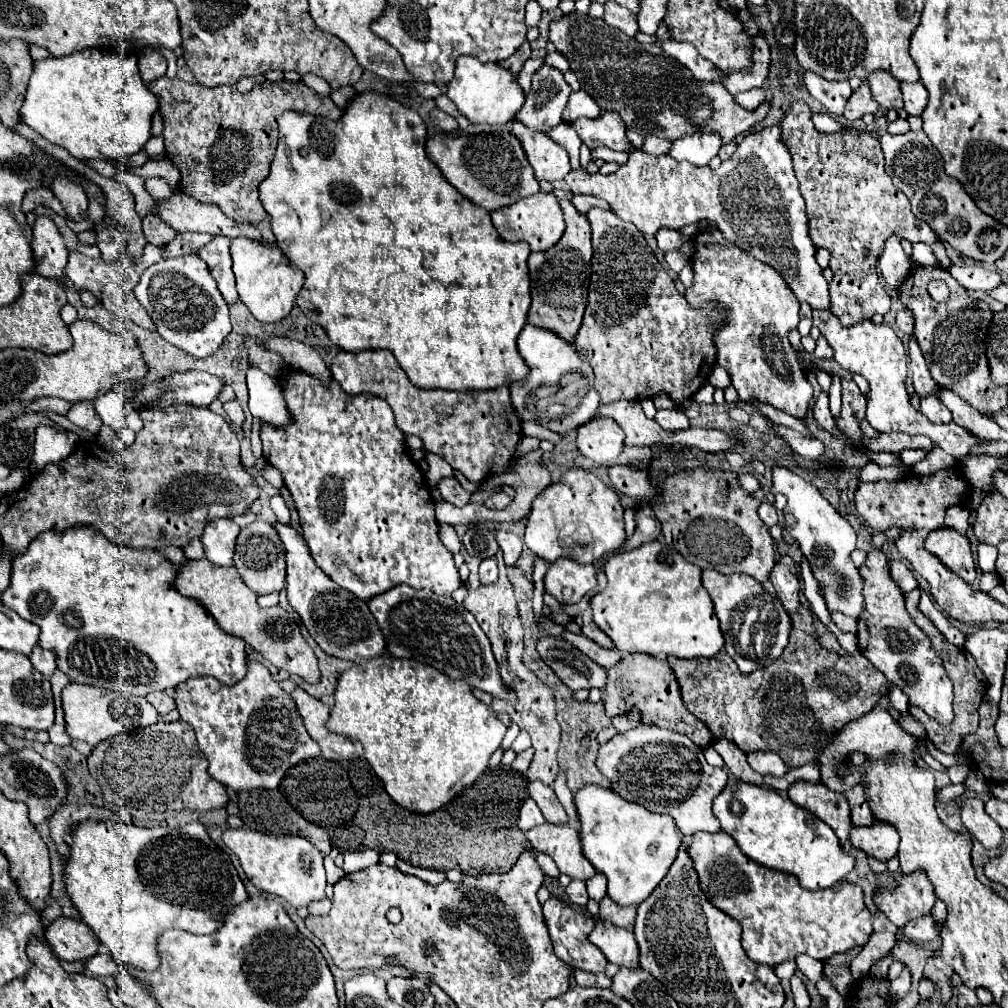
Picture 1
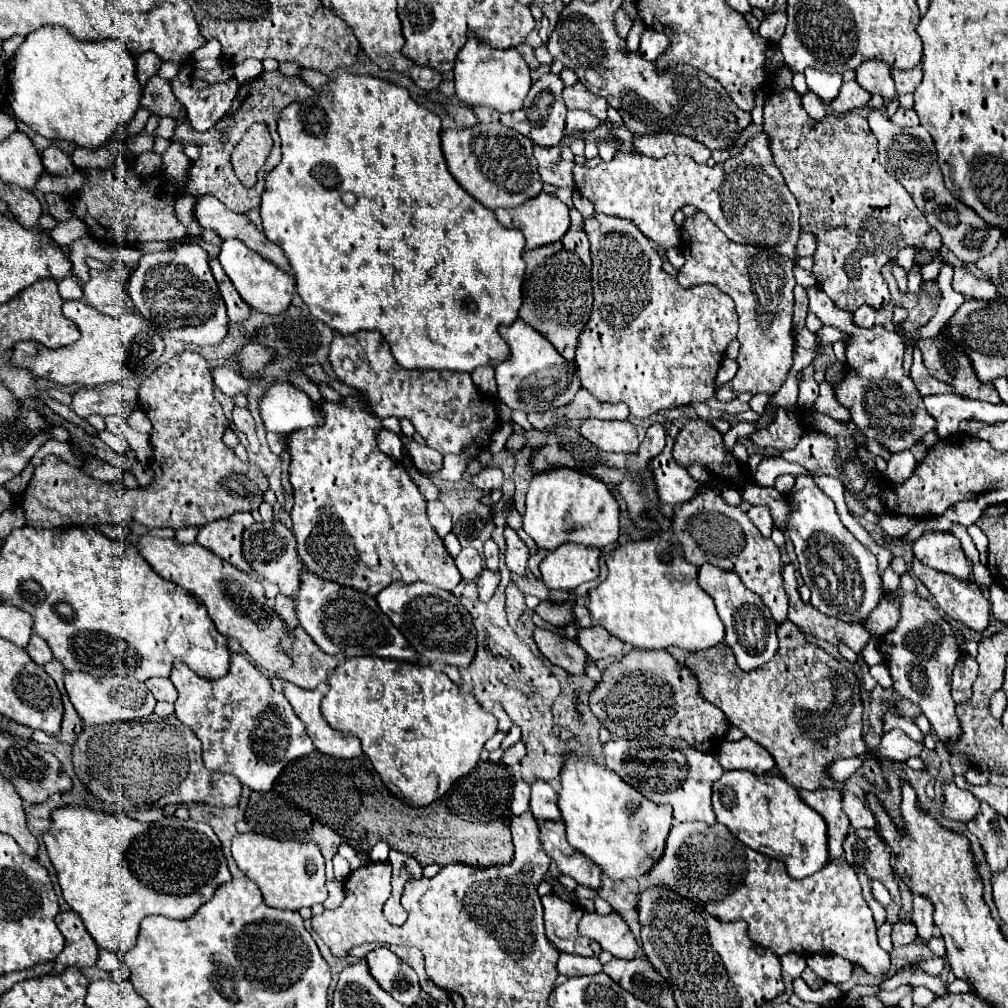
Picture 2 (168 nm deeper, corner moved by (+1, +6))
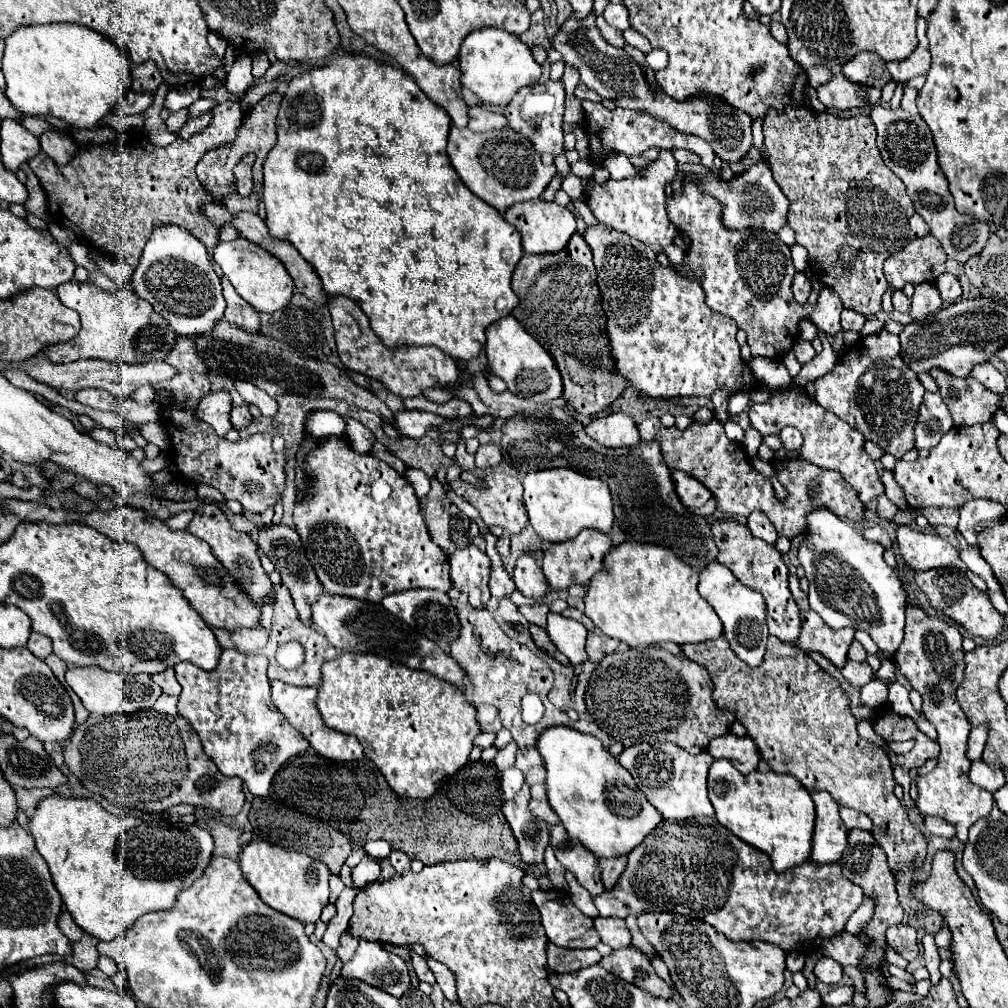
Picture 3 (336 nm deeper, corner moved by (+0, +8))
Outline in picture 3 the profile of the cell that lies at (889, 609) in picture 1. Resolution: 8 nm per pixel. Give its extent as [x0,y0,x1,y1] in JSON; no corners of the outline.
[894,605,994,843]

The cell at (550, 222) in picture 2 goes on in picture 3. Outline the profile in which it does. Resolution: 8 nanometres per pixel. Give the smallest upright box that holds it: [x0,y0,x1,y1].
[504,199,576,253]

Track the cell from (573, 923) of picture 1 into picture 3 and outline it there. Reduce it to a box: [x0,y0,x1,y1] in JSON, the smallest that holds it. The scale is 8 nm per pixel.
[532,889,600,949]

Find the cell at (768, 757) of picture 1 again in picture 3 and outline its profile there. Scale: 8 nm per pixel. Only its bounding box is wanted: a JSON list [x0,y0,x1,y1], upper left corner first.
[706,733,760,773]

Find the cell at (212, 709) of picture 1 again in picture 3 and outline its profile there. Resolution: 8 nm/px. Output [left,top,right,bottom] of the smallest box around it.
[174,649,310,797]

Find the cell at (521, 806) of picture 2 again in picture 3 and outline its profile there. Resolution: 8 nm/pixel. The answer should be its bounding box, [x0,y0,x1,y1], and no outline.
[500,767,524,801]

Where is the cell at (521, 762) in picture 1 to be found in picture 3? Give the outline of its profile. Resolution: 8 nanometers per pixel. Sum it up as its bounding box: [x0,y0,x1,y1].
[494,743,516,771]

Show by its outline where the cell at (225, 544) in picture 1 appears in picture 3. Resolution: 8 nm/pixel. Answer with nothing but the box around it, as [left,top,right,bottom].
[186,505,274,605]

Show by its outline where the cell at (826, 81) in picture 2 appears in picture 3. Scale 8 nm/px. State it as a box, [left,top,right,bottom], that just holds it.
[806,65,832,87]

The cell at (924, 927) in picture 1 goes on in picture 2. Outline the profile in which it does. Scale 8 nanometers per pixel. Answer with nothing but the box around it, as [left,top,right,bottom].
[891,921,917,947]

